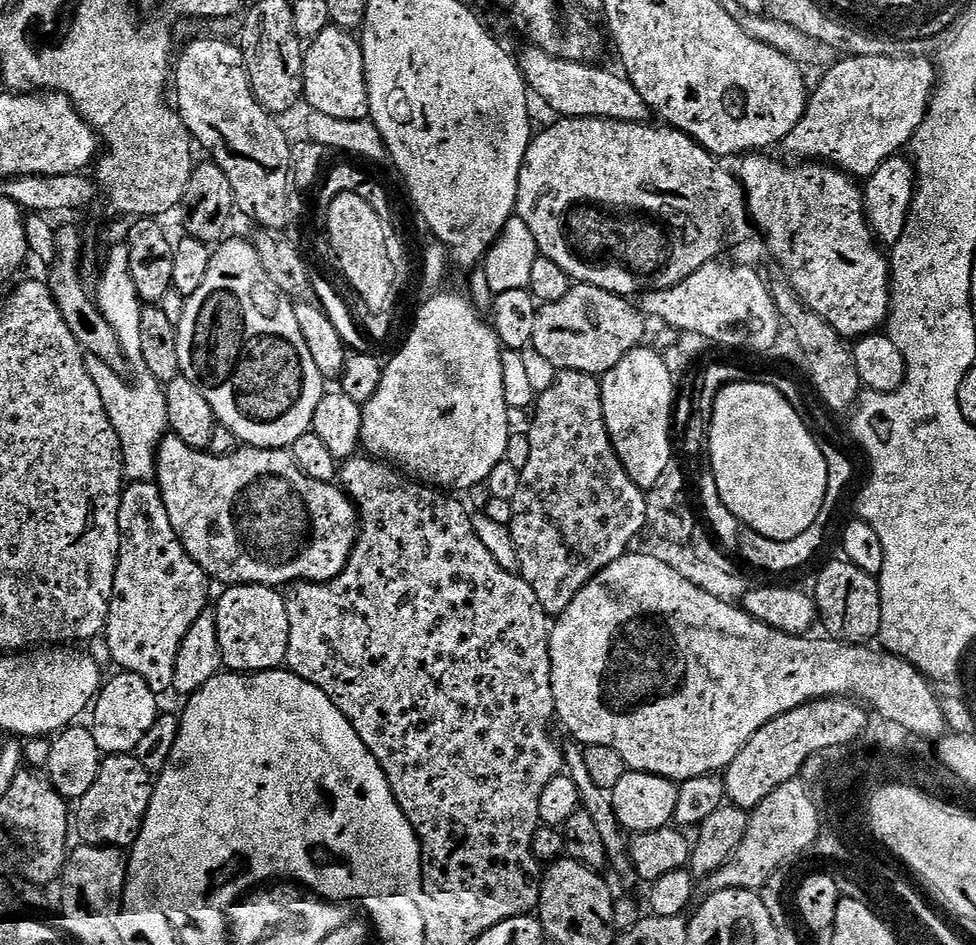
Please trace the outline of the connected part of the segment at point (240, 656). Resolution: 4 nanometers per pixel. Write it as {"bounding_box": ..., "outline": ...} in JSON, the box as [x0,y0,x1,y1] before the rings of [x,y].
{"bounding_box":[214,584,289,674],"outline":[[[237,584],[235,586],[228,586],[223,589],[224,593],[220,596],[220,601],[214,604],[214,611],[216,614],[216,625],[218,626],[219,646],[220,652],[223,655],[223,665],[229,670],[237,674],[255,674],[257,672],[266,672],[279,669],[286,661],[289,650],[289,614],[288,602],[281,593],[274,588],[267,588],[264,584]]]}

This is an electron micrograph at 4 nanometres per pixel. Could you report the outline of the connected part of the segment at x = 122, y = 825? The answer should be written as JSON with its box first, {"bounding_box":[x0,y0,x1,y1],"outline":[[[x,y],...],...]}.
{"bounding_box":[74,754,154,850],"outline":[[[112,754],[103,761],[100,773],[94,786],[91,786],[84,797],[78,800],[80,809],[75,809],[74,820],[77,824],[84,824],[80,828],[83,843],[98,844],[101,846],[111,846],[121,850],[131,849],[147,817],[147,810],[151,804],[152,789],[154,787],[154,776],[142,766],[142,762],[135,754]]]}

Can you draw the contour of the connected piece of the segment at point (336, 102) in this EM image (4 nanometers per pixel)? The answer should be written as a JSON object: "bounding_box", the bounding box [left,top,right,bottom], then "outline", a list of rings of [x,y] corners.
{"bounding_box":[304,25,370,121],"outline":[[[329,25],[326,30],[322,32],[318,36],[318,38],[314,41],[309,43],[307,50],[305,51],[305,58],[304,58],[304,95],[305,95],[305,103],[310,104],[310,108],[315,112],[320,112],[322,114],[327,114],[330,118],[339,118],[343,121],[354,121],[354,120],[363,120],[367,119],[370,114],[370,107],[368,104],[368,83],[367,83],[367,76],[365,74],[365,64],[364,64],[364,52],[363,52],[363,45],[361,41],[356,37],[353,33],[350,33],[347,29],[342,29],[337,27],[336,25]]]}

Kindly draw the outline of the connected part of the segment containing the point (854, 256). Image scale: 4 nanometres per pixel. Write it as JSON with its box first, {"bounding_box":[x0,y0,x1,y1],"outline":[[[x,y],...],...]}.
{"bounding_box":[739,154,892,338],"outline":[[[752,154],[745,160],[748,161],[741,166],[739,175],[742,177],[744,195],[748,201],[749,217],[759,231],[760,228],[764,231],[764,240],[768,243],[773,258],[784,267],[784,272],[788,275],[786,276],[787,283],[791,284],[792,289],[800,295],[804,305],[810,310],[814,310],[814,314],[826,318],[826,322],[830,322],[830,326],[834,326],[834,330],[838,330],[838,334],[845,338],[863,338],[883,329],[889,319],[892,303],[890,260],[885,253],[884,256],[880,253],[879,246],[881,247],[881,245],[873,233],[872,225],[869,224],[868,213],[865,211],[865,193],[862,191],[861,185],[854,182],[853,177],[849,176],[847,172],[824,162],[796,162],[796,165],[791,168],[790,165],[783,164],[780,160],[771,160],[768,154]]]}

